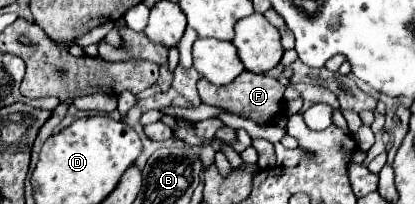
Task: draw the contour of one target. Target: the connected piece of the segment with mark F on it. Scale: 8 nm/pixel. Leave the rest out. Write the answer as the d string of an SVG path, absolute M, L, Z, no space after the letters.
M243 71L239 77L235 77L227 85L213 85L207 79L199 79L197 87L199 87L199 97L203 103L227 109L235 115L243 115L247 119L257 121L259 125L267 125L269 119L273 119L275 115L281 115L285 109L285 99L283 99L285 87L269 75L257 75L251 71Z

